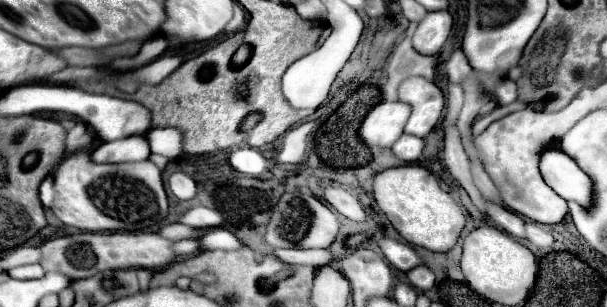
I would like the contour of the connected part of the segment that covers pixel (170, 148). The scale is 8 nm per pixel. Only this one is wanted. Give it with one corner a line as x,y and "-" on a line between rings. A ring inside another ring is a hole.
178,128
158,130
158,154
168,154
170,160
182,154
182,132

